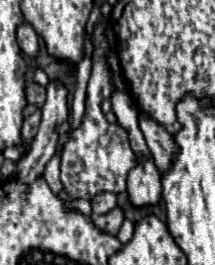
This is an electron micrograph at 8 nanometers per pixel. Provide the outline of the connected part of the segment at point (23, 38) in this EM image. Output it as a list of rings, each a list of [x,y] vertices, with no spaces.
[[[22,24],[18,28],[18,44],[22,48],[22,52],[30,58],[36,58],[40,54],[40,44],[38,44],[38,34],[34,32],[34,28],[30,24]]]

